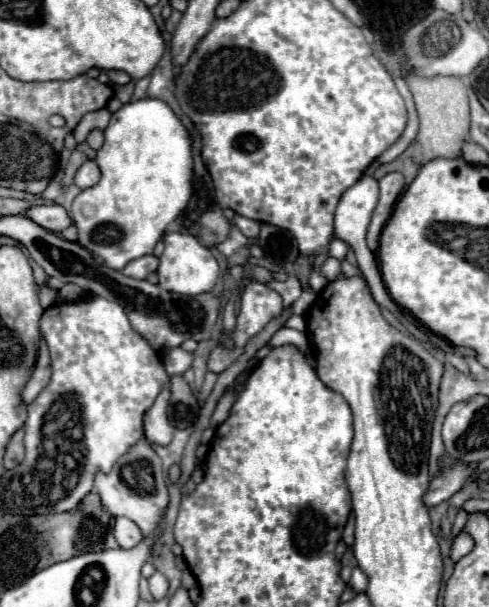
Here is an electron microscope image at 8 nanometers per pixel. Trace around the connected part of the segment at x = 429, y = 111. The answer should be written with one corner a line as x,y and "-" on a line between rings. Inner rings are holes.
408,75
406,83
414,95
416,111
420,117
420,131
410,145
408,153
402,153
394,163
380,165
374,173
376,179
382,179
386,173
398,171
404,175
406,185
416,177
416,171
428,163
430,159
446,157
446,159
456,159
460,157
460,147
462,141
468,135
468,125
470,125
470,111
468,111
468,95
466,87
458,77
422,77
422,75
-
418,151
418,153
412,153

